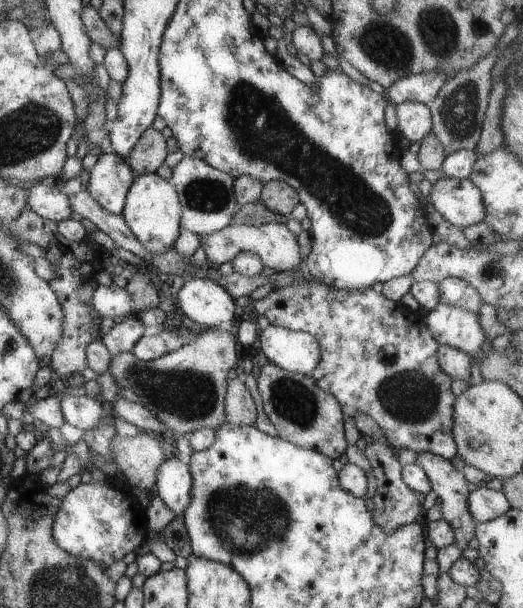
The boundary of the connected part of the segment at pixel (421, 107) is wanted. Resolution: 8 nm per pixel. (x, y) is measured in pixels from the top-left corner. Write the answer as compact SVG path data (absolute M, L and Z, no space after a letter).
M405 102L395 105L398 125L397 136L408 138L411 143L422 142L432 130L431 110L427 103Z

